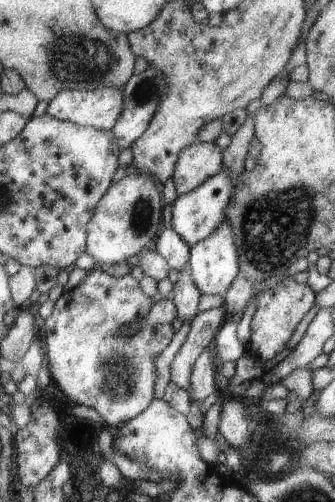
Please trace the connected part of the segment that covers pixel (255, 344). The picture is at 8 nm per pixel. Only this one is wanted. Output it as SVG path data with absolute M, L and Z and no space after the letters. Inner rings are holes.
M286 275L281 282L263 290L258 296L256 312L251 322L251 337L247 344L248 352L257 361L273 361L281 351L287 349L289 339L297 331L297 325L316 304L316 291L309 284L297 283L293 276Z

